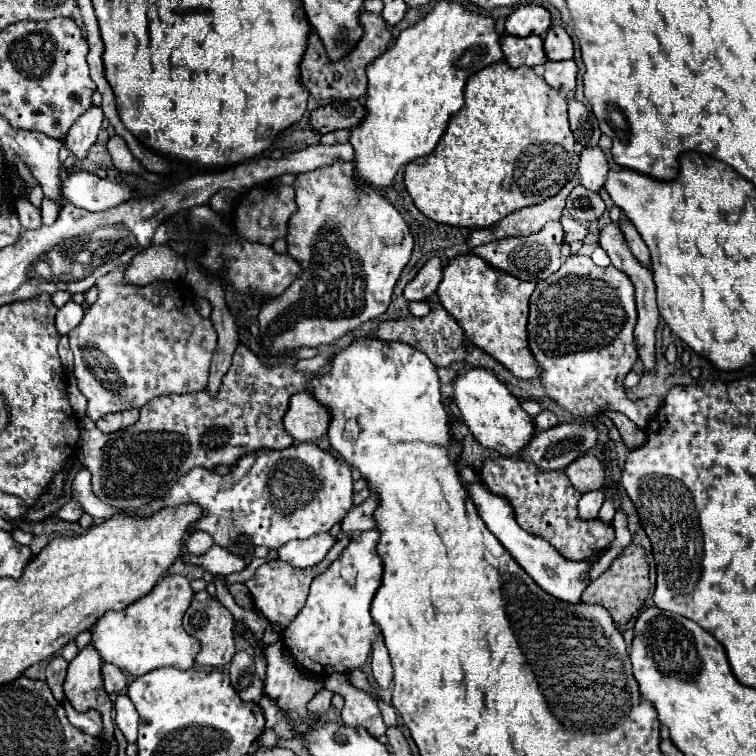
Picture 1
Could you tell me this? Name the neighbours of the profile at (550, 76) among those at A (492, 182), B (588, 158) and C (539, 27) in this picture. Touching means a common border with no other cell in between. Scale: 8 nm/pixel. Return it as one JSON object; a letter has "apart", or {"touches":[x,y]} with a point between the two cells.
{"A":{"touches":[549,85]},"B":"apart","C":"apart"}

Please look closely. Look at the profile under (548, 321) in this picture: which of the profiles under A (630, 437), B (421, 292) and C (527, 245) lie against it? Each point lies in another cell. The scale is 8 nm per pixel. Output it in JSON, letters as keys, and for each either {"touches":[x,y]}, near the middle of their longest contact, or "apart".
{"A":{"touches":[625,416]},"B":"apart","C":{"touches":[551,274]}}

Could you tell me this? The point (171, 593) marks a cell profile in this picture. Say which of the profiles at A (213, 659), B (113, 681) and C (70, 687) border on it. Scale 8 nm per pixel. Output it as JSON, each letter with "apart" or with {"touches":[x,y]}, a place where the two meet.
{"A":{"touches":[188,632]},"B":{"touches":[117,667]},"C":{"touches":[98,652]}}

